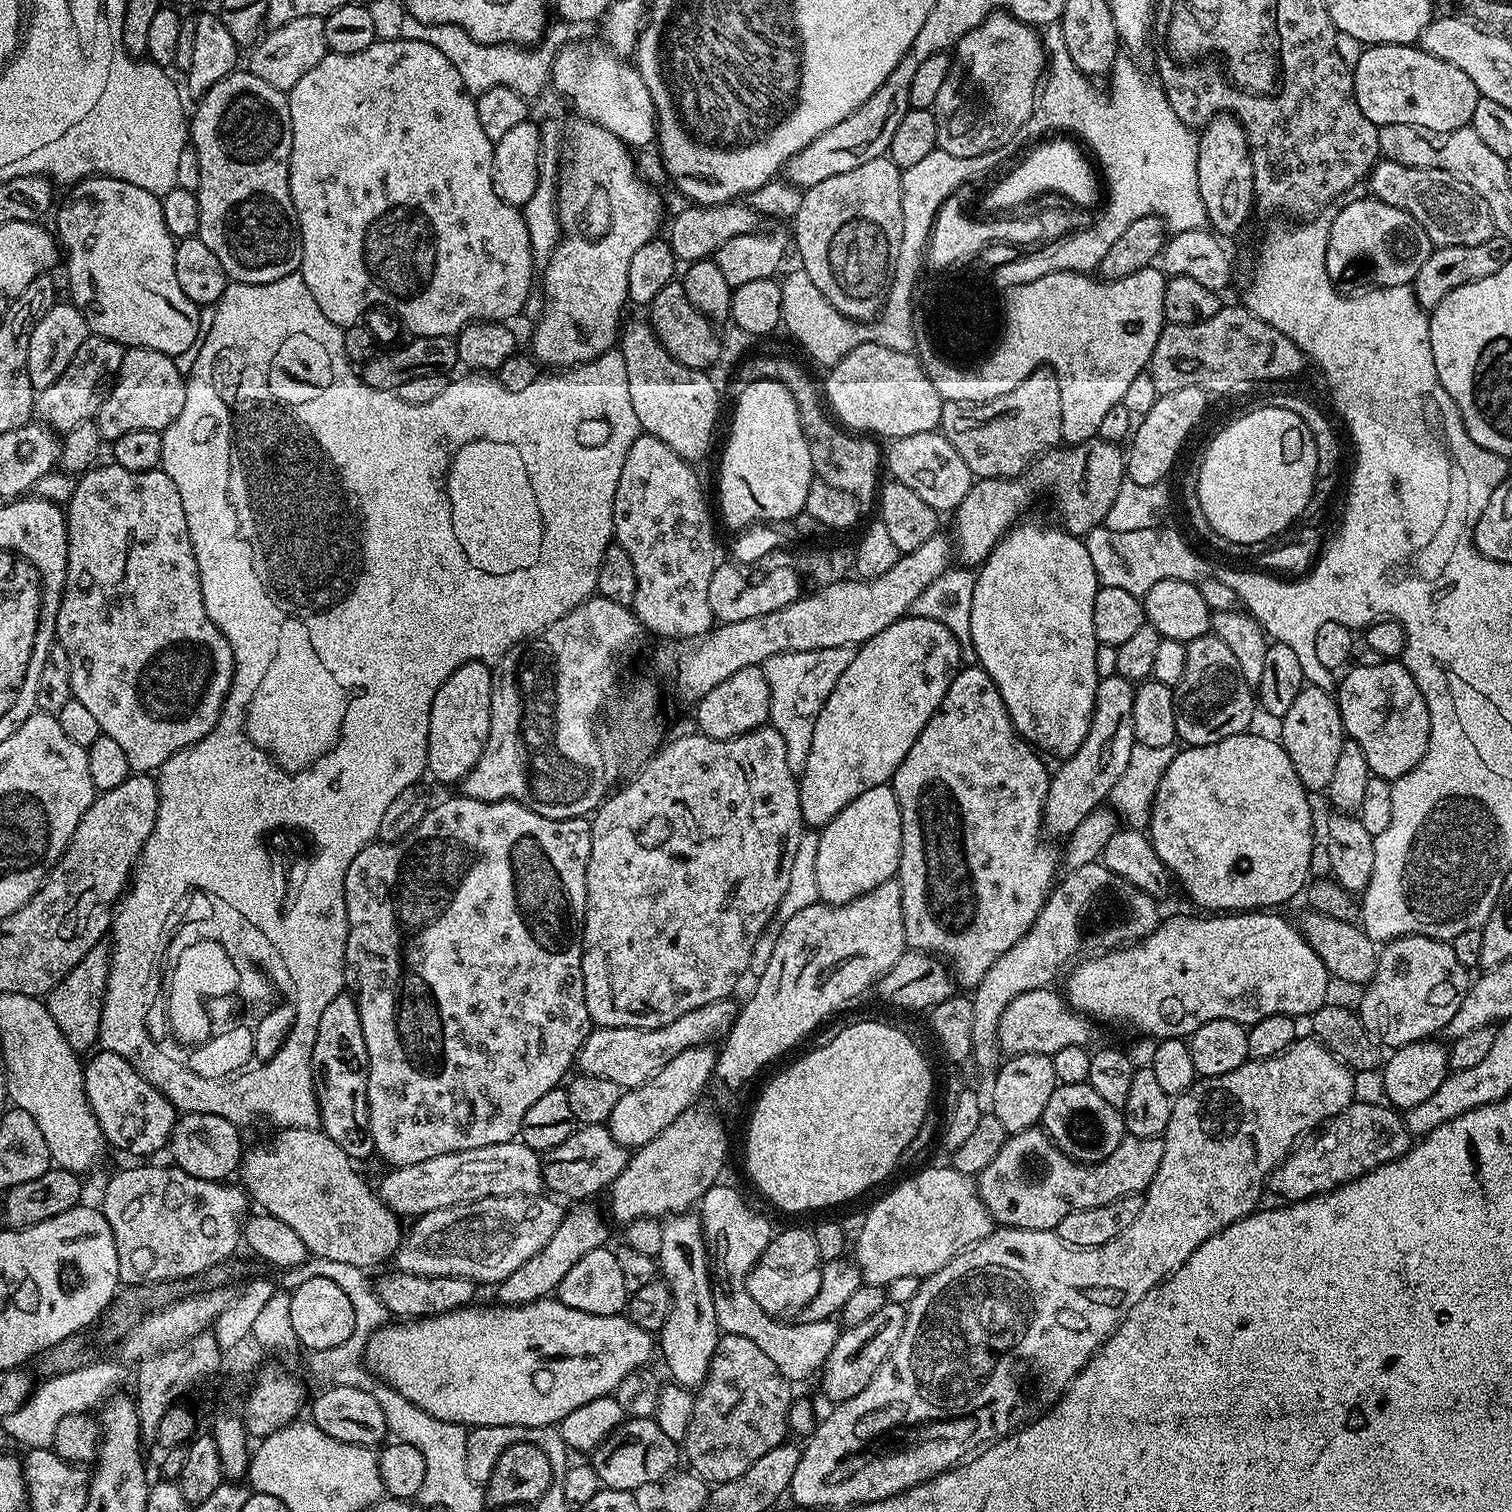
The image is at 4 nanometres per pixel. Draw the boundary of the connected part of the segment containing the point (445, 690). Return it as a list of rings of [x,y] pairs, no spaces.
[[[467,660],[458,670],[450,674],[446,682],[434,694],[434,702],[430,706],[430,730],[428,731],[428,767],[436,780],[444,784],[459,785],[465,776],[474,770],[482,750],[486,746],[486,738],[490,734],[490,714],[492,713],[492,674],[493,669],[482,660]]]

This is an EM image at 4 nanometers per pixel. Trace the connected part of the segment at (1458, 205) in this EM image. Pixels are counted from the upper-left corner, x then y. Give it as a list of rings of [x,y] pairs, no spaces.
[[[1379,159],[1373,166],[1366,184],[1372,187],[1371,195],[1390,206],[1404,208],[1426,230],[1437,248],[1446,246],[1478,246],[1478,242],[1486,242],[1486,238],[1497,235],[1494,218],[1490,214],[1490,206],[1474,186],[1454,178],[1454,174],[1446,174],[1446,170],[1437,168],[1407,168],[1393,160]]]

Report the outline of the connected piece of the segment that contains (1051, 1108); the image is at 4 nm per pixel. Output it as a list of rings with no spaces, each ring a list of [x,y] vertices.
[[[1057,1083],[1050,1102],[1046,1102],[1042,1127],[1053,1142],[1079,1164],[1097,1164],[1110,1158],[1126,1135],[1123,1111],[1110,1106],[1089,1084]]]

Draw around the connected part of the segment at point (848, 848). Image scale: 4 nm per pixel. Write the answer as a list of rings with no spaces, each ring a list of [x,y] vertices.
[[[878,784],[858,794],[830,823],[823,825],[819,837],[818,894],[823,903],[844,904],[884,880],[893,879],[899,873],[902,854],[902,814],[894,790],[888,784]]]

